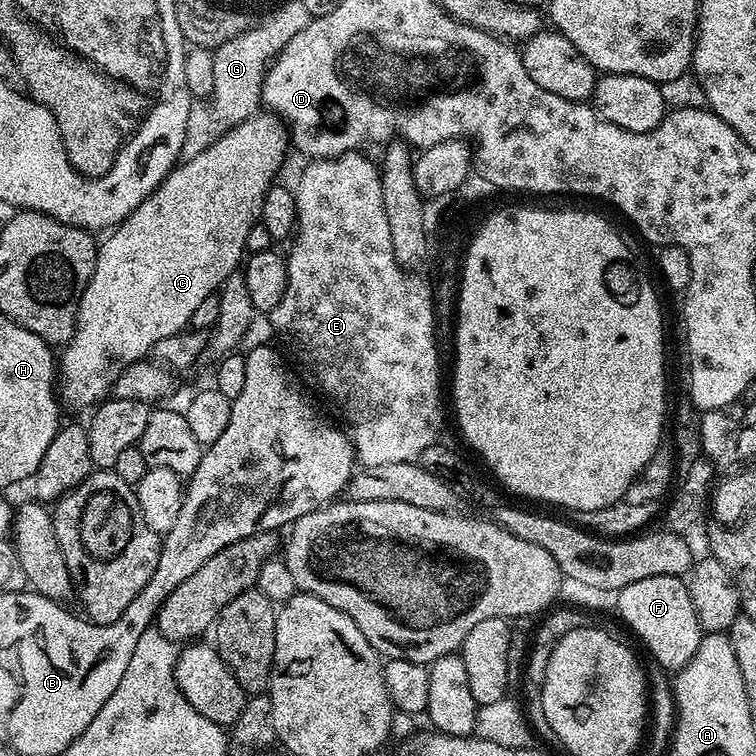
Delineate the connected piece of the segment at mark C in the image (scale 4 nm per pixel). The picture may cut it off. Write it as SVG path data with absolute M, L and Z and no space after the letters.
M257 114L248 120L243 120L238 126L231 128L225 136L218 138L218 142L214 142L214 146L210 146L202 154L198 154L198 158L190 158L173 168L168 173L168 177L128 217L105 235L108 237L102 240L96 253L94 274L85 286L84 293L80 296L80 305L76 308L76 333L70 337L67 344L63 345L61 352L64 353L59 353L58 356L58 396L65 405L67 405L66 403L93 403L92 405L95 405L97 402L103 401L125 368L143 361L155 343L161 341L162 338L185 331L191 325L192 315L194 310L198 310L199 304L204 299L219 293L224 280L230 277L232 271L239 269L245 259L244 242L247 234L260 219L260 207L264 201L266 190L271 188L277 179L276 171L283 166L284 151L289 151L289 148L290 137L287 127L277 117L271 114Z

